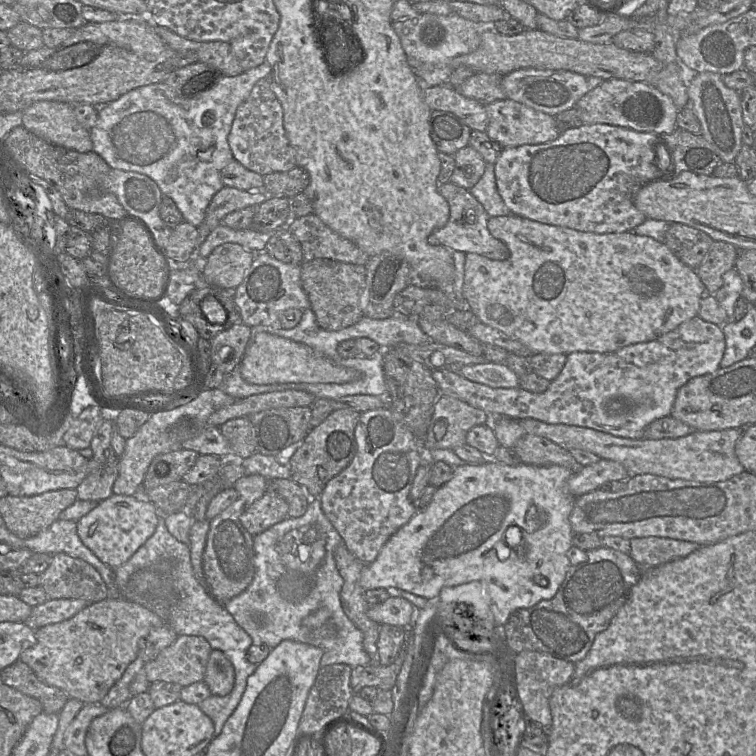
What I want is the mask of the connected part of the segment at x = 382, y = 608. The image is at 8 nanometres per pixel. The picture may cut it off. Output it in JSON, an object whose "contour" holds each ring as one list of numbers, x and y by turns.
{"contour":[[390,595,382,603,368,605,367,616,378,624,405,628,413,621,413,605,406,599]]}

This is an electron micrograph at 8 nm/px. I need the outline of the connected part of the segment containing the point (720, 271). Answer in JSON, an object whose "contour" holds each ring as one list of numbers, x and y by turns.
{"contour":[[714,241,697,274,705,285,706,293,714,295,723,285,723,276,735,267,738,249,724,241]]}

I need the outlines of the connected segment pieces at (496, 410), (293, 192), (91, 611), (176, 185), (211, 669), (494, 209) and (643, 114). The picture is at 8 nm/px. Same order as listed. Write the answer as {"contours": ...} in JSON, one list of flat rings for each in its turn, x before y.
{"contours":[[[695,316,650,342,631,344,610,353,574,352,567,355,563,370,542,393,532,393,521,386,492,388,447,370,432,370,432,377,442,395,481,409,493,418,535,419,641,439,652,422,671,415,677,391,682,386,692,378,720,368,725,348,722,326]],[[298,166,287,172,267,174,263,179,263,188,270,198,292,198,302,193,310,182,308,172]],[[123,597,93,602,72,618,35,630,36,643,23,650,20,660,27,664,45,684,64,691,69,698,85,704,101,703,112,686,120,680,127,667,137,658,150,630,165,622,154,612]],[[266,61,236,76,223,76,216,85,194,99,183,99,174,94,164,82,133,89,118,99,98,106,96,124,90,129,93,150,112,169,133,171,151,178,163,195,171,198,183,219,198,227,213,196,223,188,222,169,234,160,228,136,237,108,249,97,254,85,269,77,271,67]],[[212,649,203,682,215,696,226,696,232,691,235,684,235,671,233,664,222,651]],[[494,163,486,164,482,177,469,191,483,205,490,217,512,214,497,190]],[[621,78,604,80,581,97,573,107,583,124,610,124,657,135,670,134,676,129,679,111,672,99,652,83]]]}

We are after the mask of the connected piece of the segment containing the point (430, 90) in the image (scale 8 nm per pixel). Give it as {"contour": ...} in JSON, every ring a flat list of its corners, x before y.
{"contour":[[443,84,424,86,423,97,431,110,451,112,472,130,486,131,488,115,484,103,463,96,454,87]]}

